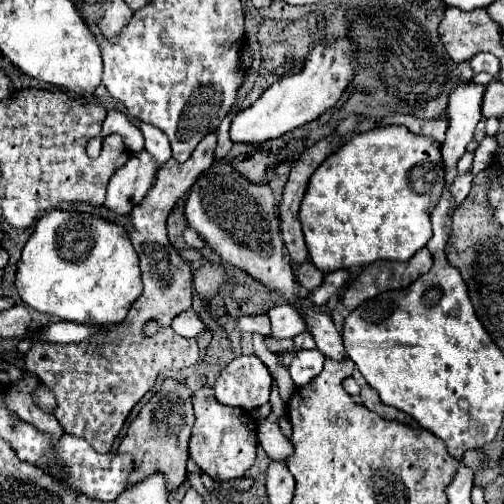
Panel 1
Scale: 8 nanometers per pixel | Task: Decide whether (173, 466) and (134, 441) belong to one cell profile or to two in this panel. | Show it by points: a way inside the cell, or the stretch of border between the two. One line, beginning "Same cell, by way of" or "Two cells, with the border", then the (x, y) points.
Same cell, by way of (160, 445)

